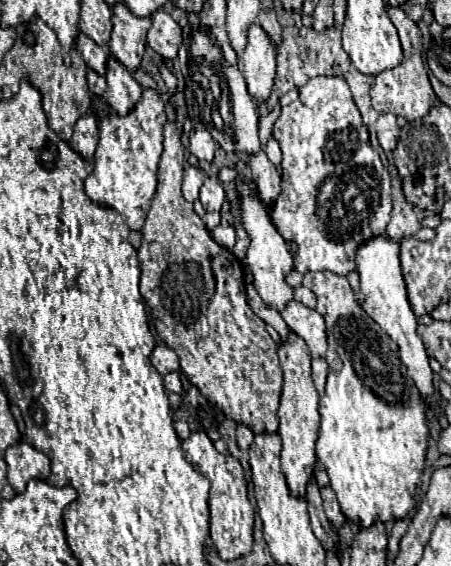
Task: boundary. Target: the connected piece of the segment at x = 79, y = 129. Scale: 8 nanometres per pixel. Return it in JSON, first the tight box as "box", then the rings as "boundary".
{"box":[70,115,98,161],"boundary":[[[92,115],[80,117],[78,123],[74,125],[74,137],[70,139],[70,147],[82,155],[84,159],[92,161],[94,159],[94,151],[98,145],[98,123]]]}

